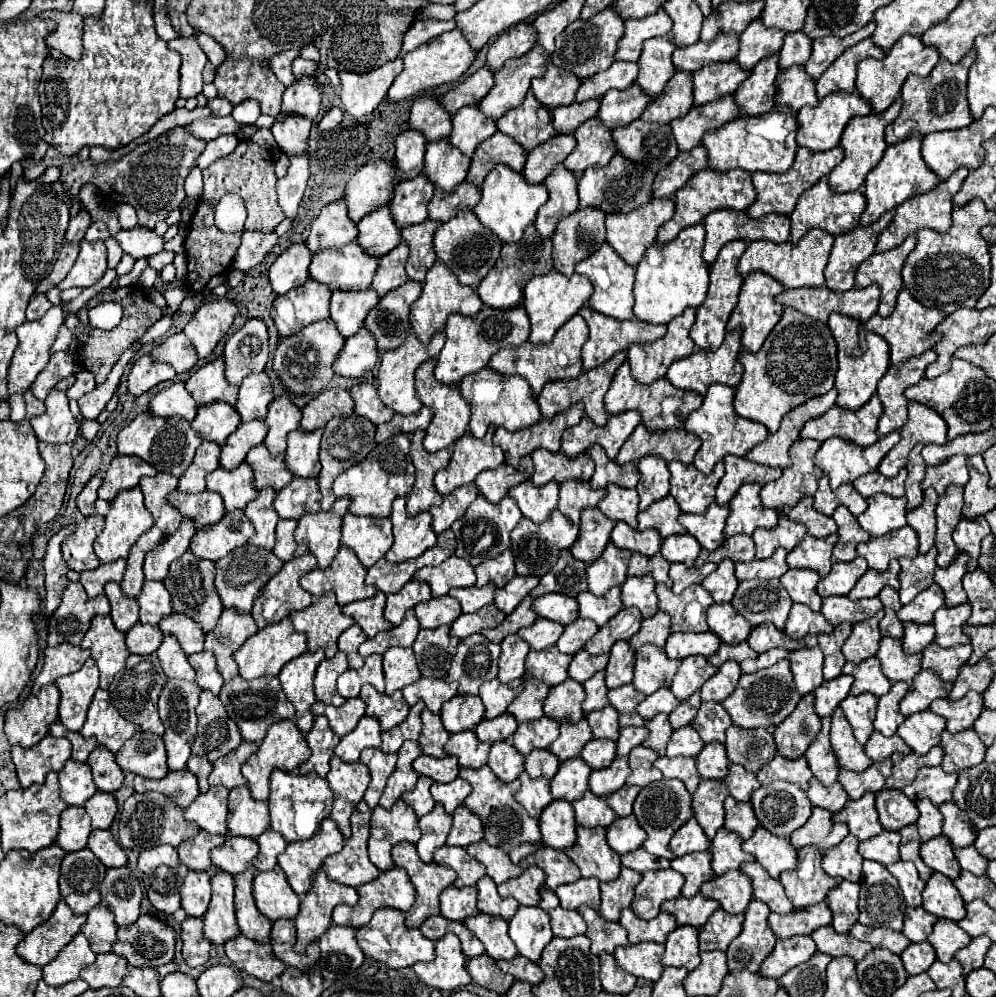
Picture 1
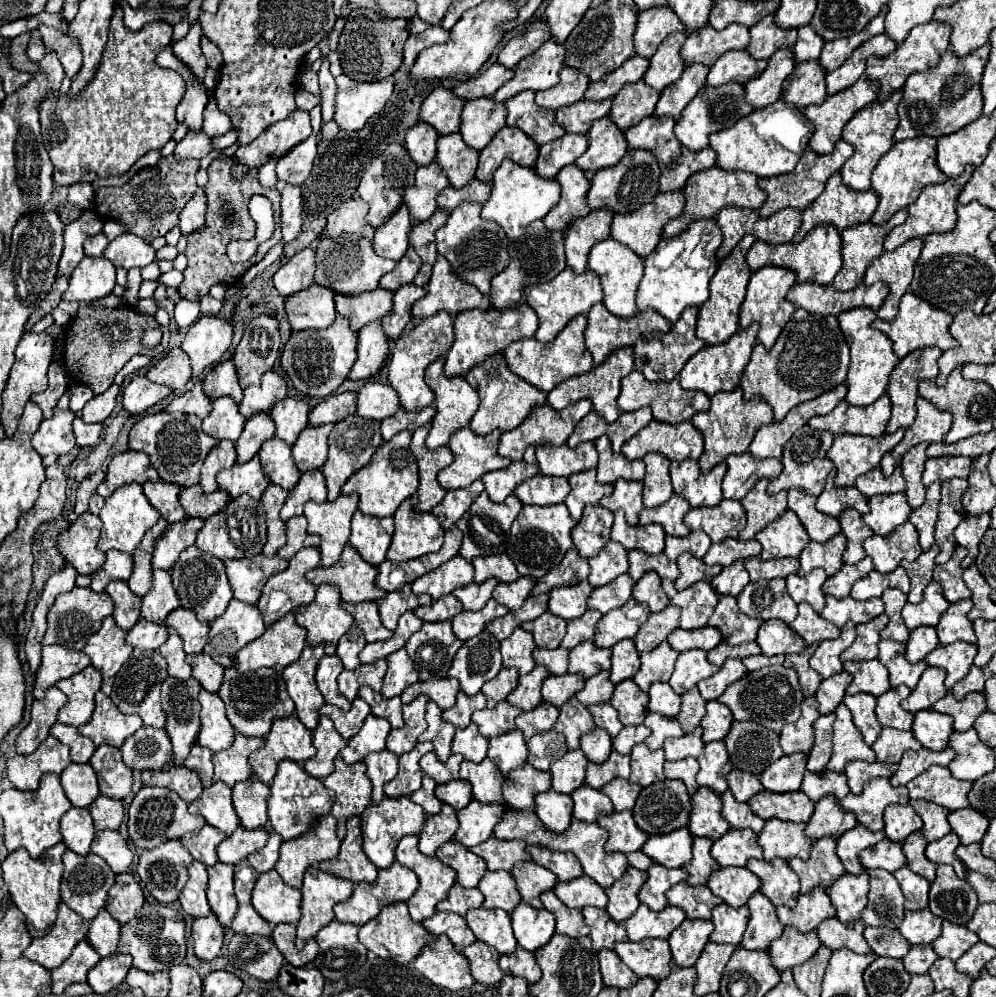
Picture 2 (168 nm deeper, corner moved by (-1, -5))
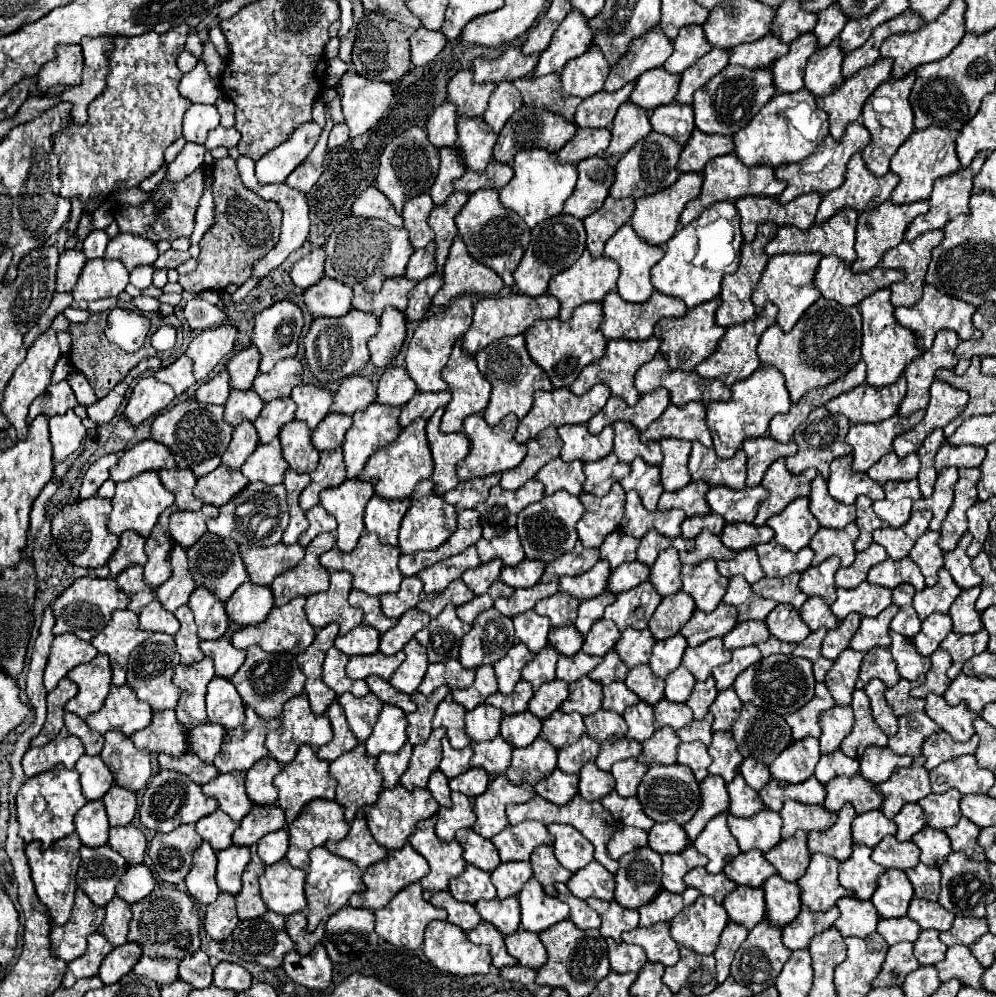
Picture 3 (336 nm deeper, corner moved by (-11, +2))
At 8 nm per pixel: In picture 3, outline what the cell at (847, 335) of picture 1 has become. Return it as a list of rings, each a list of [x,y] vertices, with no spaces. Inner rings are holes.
[[[889,288],[875,292],[873,296],[861,300],[859,312],[863,316],[863,344],[861,344],[861,358],[867,364],[867,382],[873,388],[885,388],[889,384],[895,384],[901,376],[903,368],[917,356],[921,356],[921,350],[915,346],[915,336],[907,328],[903,328],[895,316],[893,306],[889,304]]]

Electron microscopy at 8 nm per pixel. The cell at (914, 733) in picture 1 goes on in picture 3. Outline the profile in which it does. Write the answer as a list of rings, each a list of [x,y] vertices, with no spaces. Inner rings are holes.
[[[929,694],[925,712],[927,712],[927,716],[931,720],[935,720],[957,742],[965,742],[965,740],[969,740],[975,734],[973,720],[979,714],[973,716],[973,712],[967,710],[965,702],[961,702],[957,706],[947,706],[947,702],[941,696]]]

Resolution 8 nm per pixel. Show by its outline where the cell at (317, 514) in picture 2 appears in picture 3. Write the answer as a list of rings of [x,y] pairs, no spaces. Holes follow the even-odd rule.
[[[345,480],[337,488],[321,492],[321,506],[337,520],[337,548],[341,552],[351,552],[363,534],[363,510],[365,504],[375,494],[373,482]]]

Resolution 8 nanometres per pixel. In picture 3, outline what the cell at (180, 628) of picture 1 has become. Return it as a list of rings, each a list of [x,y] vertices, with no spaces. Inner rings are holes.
[[[197,588],[191,594],[187,606],[195,616],[197,634],[201,640],[217,640],[229,628],[229,618],[225,616],[223,602],[217,600],[207,588]]]

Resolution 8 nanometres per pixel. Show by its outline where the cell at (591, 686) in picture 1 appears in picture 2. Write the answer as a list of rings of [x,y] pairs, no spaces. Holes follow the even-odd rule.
[[[599,671],[597,675],[589,677],[585,681],[585,687],[581,691],[575,693],[575,697],[583,703],[583,705],[595,705],[595,703],[605,703],[611,699],[615,685],[609,679],[609,671]]]

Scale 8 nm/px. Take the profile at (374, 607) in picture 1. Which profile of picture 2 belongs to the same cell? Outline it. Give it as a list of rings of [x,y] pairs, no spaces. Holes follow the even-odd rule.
[[[343,601],[341,607],[353,615],[355,625],[365,633],[367,641],[383,641],[383,639],[393,637],[393,631],[389,631],[381,625],[381,619],[379,619],[379,613],[377,613],[377,603],[373,603],[373,601],[345,603]]]

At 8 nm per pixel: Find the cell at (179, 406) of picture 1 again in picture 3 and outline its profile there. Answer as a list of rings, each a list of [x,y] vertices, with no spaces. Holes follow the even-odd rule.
[[[223,370],[223,374],[217,374],[209,382],[203,382],[195,392],[195,400],[203,402],[203,404],[225,404],[227,396],[229,396],[227,378],[229,378],[229,374]]]

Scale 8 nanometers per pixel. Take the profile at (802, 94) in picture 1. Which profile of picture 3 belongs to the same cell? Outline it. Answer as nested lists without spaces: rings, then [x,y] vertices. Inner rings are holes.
[[[833,40],[825,48],[817,48],[805,68],[805,88],[817,98],[833,94],[843,84],[841,62],[843,52],[839,48],[839,40]]]

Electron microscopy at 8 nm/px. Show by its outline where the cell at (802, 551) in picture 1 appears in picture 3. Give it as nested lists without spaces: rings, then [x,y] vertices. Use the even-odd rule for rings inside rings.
[[[849,524],[841,532],[831,530],[831,528],[819,528],[819,532],[813,536],[813,540],[809,544],[815,552],[813,566],[821,564],[829,556],[841,558],[841,566],[851,566],[855,560],[855,554],[857,554],[853,548],[857,536],[859,536],[857,524]]]

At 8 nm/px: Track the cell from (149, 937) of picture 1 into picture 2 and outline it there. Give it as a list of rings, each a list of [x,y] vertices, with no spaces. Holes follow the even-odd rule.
[[[145,903],[135,919],[127,921],[121,927],[121,943],[117,947],[119,953],[129,953],[133,957],[133,967],[143,969],[147,973],[153,971],[169,971],[173,965],[183,963],[185,959],[185,919],[183,915],[163,903]]]

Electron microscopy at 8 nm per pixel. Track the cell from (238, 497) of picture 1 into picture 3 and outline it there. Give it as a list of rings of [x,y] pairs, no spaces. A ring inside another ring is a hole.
[[[275,438],[271,444],[259,444],[255,452],[247,458],[247,462],[241,466],[241,472],[249,478],[249,482],[265,482],[269,486],[281,484],[283,474],[287,470],[287,462],[281,456],[279,440]]]

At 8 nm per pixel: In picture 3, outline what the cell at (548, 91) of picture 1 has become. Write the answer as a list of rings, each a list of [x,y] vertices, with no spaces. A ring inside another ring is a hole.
[[[591,46],[583,56],[571,60],[561,72],[563,96],[587,98],[603,90],[603,82],[609,74],[609,64],[597,46]]]

